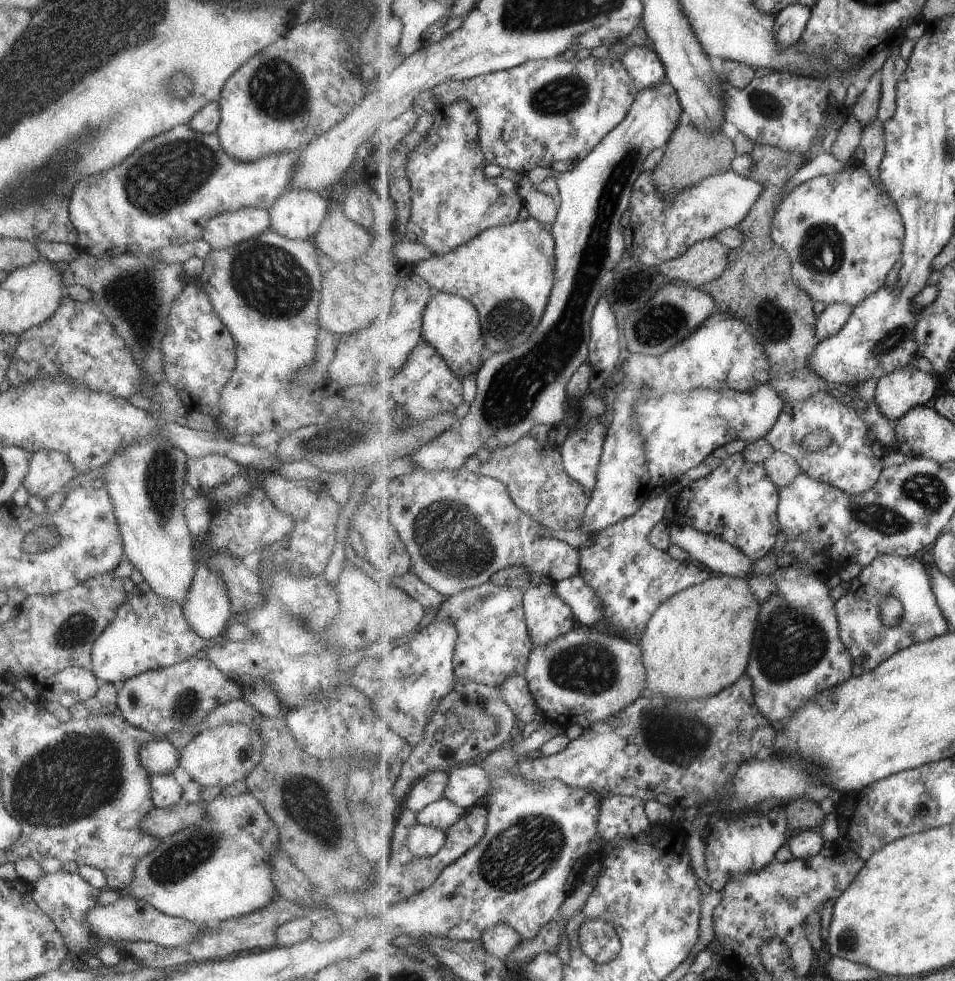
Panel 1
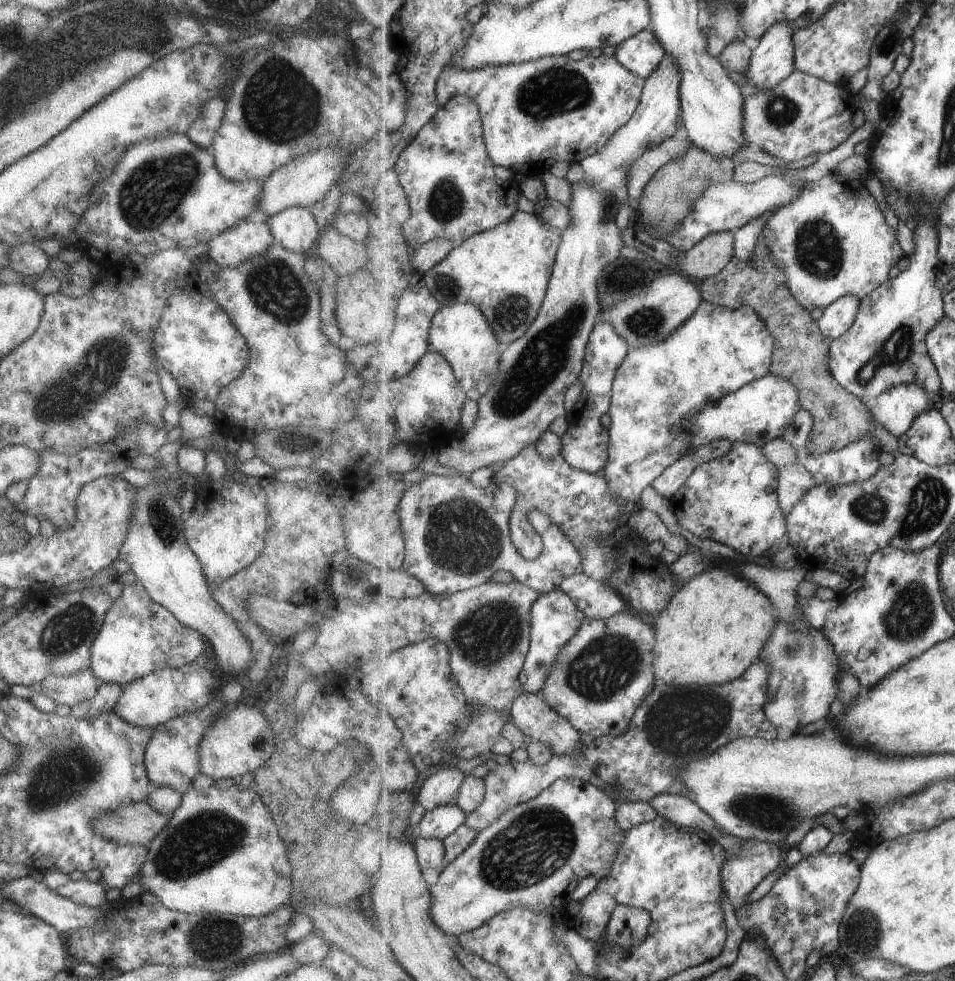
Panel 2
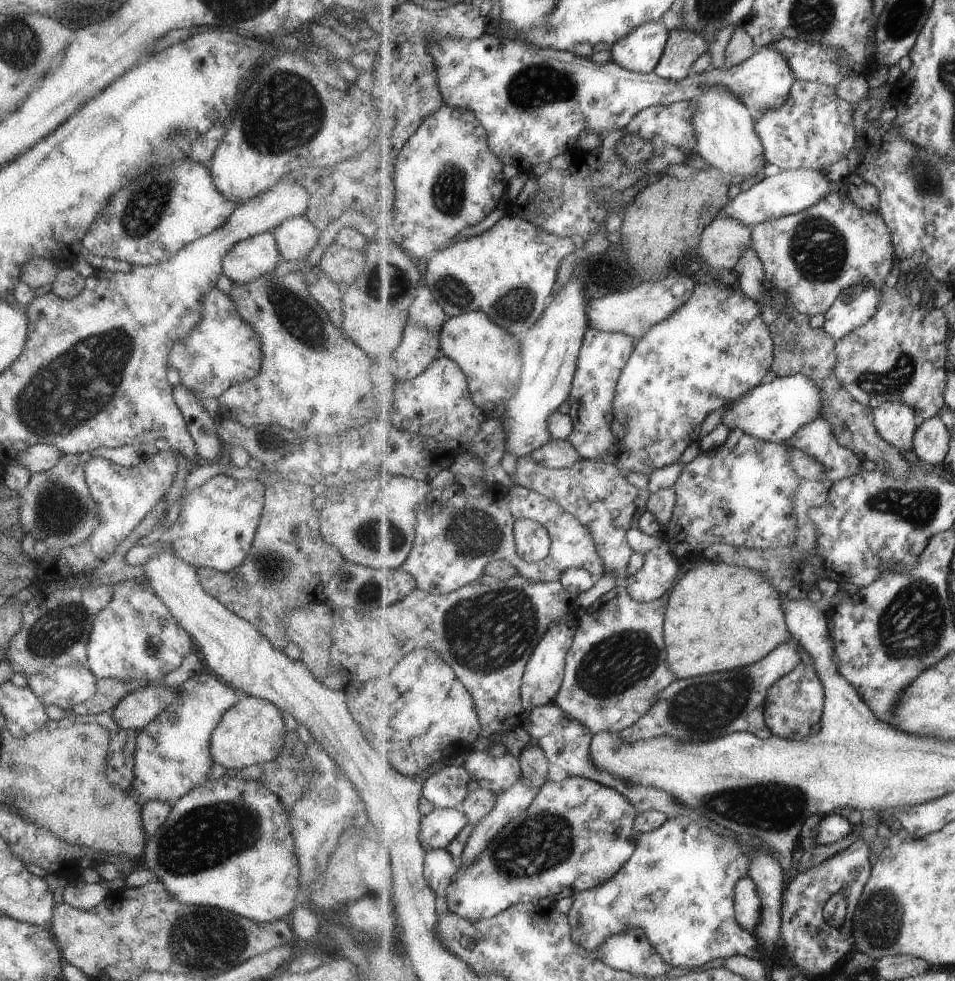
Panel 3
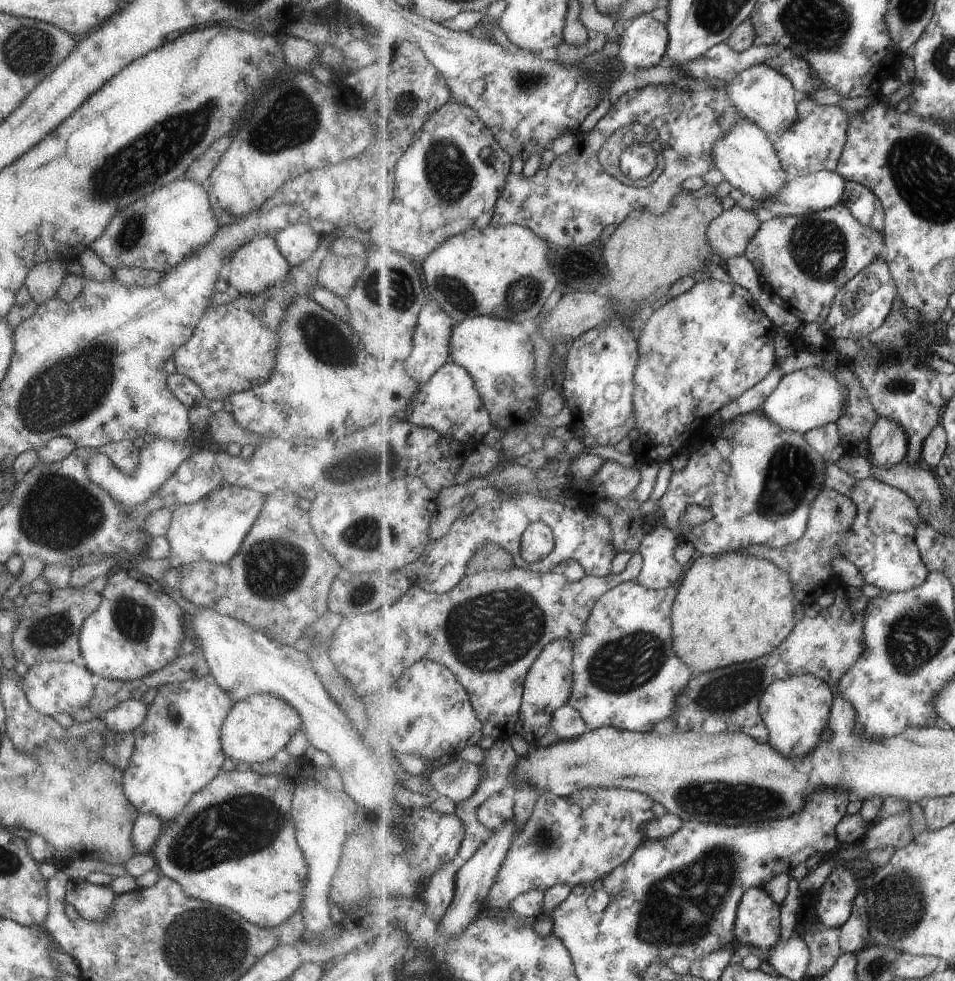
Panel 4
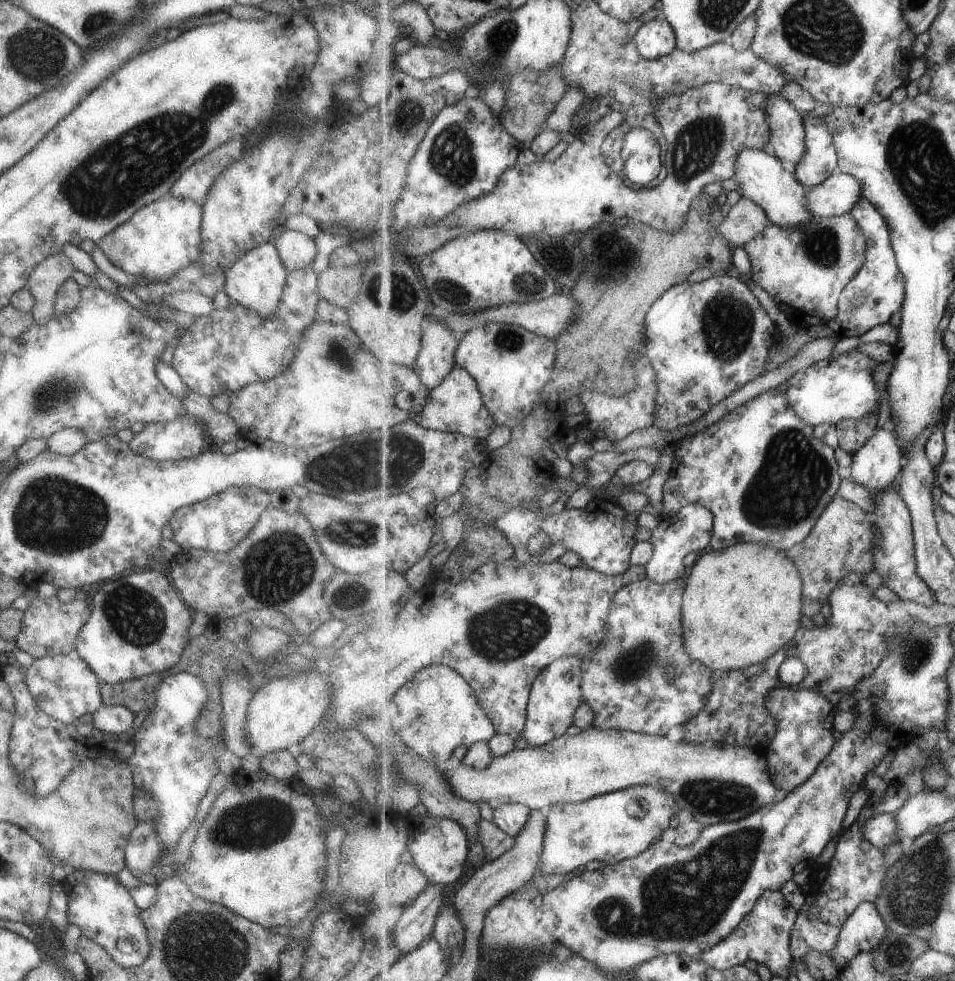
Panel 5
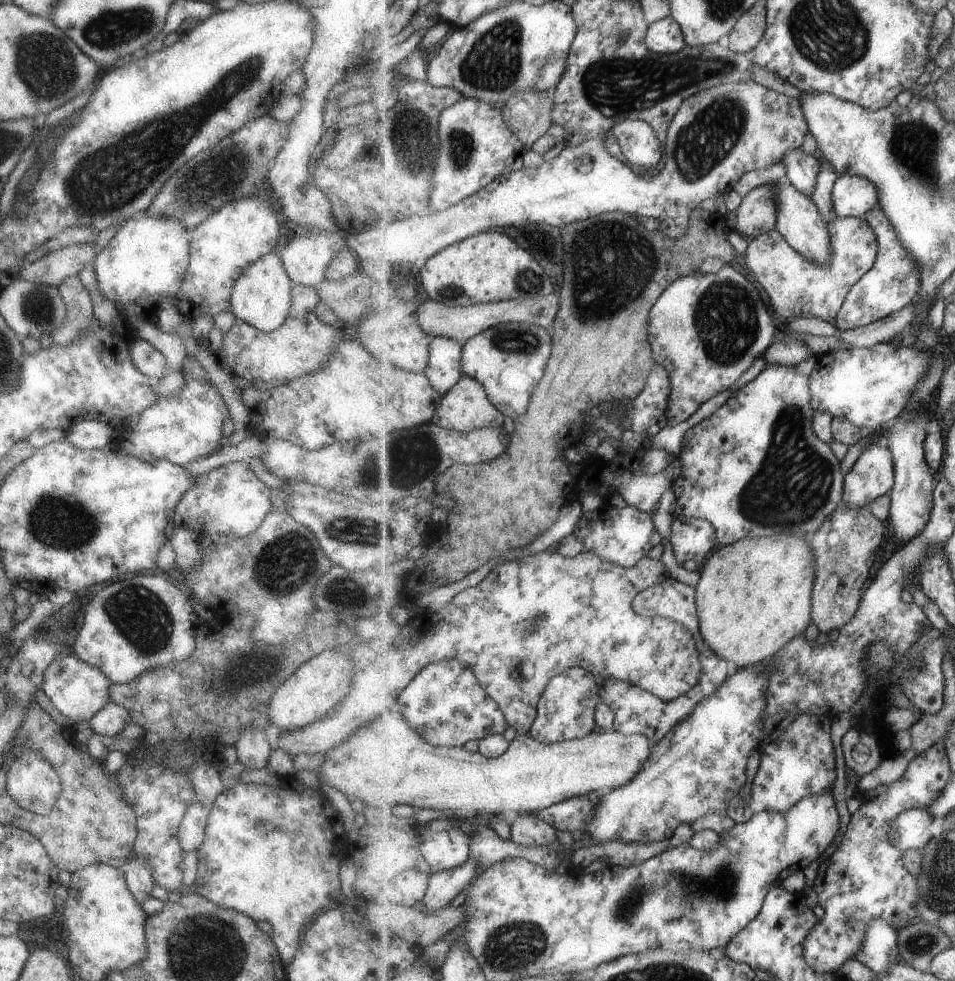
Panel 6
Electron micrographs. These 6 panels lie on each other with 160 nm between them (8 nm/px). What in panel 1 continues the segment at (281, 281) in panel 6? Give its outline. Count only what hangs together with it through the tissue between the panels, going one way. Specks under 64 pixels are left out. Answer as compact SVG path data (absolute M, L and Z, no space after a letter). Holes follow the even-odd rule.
M243 207L207 220L202 228L202 239L211 249L226 249L228 246L252 239L267 230L268 226L267 210Z

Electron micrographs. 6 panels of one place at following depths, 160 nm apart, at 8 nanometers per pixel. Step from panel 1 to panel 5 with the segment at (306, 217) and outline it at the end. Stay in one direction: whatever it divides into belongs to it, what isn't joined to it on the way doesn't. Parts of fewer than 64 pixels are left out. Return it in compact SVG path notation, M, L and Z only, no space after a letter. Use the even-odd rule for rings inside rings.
M279 229L271 238L271 242L287 272L309 266L316 255L313 237L305 232Z

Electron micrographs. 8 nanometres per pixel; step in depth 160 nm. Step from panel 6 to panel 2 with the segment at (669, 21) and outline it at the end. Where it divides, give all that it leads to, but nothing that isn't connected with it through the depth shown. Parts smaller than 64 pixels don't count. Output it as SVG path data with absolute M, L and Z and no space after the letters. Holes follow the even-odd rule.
M647 28L616 47L614 56L625 68L646 79L657 70L666 54L656 33Z

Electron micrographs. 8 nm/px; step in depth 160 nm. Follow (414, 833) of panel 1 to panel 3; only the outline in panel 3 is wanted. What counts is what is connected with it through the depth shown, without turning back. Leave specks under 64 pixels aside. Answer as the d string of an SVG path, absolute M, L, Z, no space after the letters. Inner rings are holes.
M431 849L426 852L425 876L428 877L428 883L432 885L432 889L440 899L445 900L448 888L460 870L460 860L456 859L448 849Z

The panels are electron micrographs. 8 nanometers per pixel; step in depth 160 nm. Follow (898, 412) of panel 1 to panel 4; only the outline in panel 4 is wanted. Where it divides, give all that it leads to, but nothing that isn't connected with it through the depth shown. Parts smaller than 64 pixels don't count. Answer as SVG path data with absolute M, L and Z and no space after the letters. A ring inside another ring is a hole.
M879 417L870 435L868 458L881 469L891 468L906 460L909 437L905 429L889 417Z

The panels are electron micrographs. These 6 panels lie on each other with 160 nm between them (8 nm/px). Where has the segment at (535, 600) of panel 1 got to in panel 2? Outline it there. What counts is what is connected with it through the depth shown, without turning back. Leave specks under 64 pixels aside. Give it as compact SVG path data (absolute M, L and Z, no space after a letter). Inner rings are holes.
M560 588L543 593L532 608L531 645L524 670L520 674L522 690L525 693L540 694L545 688L549 673L554 669L561 649L577 634L585 622L586 614L568 594Z

